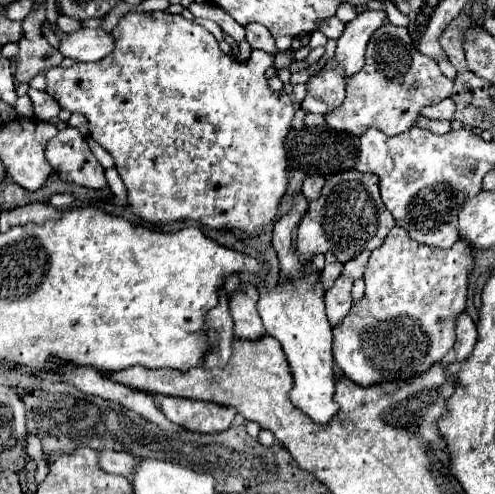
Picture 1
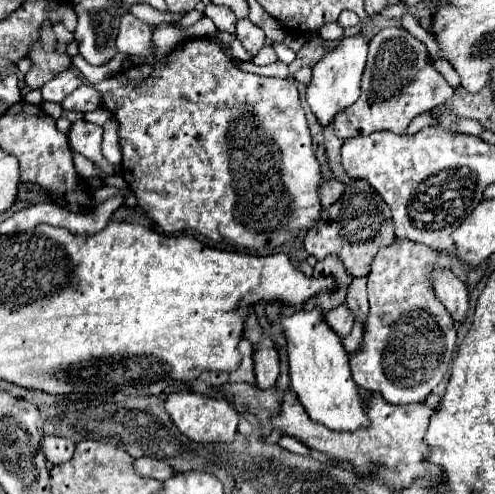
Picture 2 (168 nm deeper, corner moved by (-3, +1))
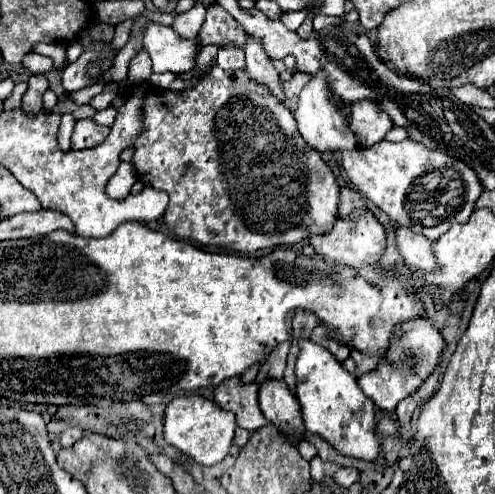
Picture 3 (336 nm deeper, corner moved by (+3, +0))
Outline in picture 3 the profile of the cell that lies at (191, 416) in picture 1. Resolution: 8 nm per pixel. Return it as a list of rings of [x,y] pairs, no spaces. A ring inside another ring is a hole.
[[[184,394],[176,396],[168,406],[164,414],[164,438],[168,444],[178,448],[180,452],[188,454],[192,460],[204,466],[212,466],[228,454],[234,438],[234,412],[222,410],[216,402],[198,396],[198,394]]]

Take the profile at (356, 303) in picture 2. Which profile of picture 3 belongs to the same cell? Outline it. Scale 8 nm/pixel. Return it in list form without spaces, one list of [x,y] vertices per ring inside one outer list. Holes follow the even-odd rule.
[[[350,350],[350,356],[356,362],[356,378],[360,378],[362,374],[368,374],[372,370],[376,370],[376,366],[380,362],[380,358],[372,358],[372,356],[368,356],[364,352],[358,352],[358,350]]]

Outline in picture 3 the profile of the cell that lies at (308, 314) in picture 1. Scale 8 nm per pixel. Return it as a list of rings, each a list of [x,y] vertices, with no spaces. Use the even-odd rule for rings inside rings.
[[[300,340],[296,360],[296,398],[302,404],[306,430],[322,436],[342,456],[376,462],[382,446],[376,436],[374,402],[360,390],[358,380],[342,368],[342,364],[312,340]]]

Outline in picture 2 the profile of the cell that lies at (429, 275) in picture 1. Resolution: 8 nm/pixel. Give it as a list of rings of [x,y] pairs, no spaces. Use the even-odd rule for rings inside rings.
[[[396,239],[392,245],[380,247],[368,273],[370,313],[360,339],[360,347],[350,353],[350,371],[358,387],[382,393],[382,397],[392,405],[410,405],[424,401],[430,391],[444,379],[452,359],[452,351],[456,345],[456,327],[450,313],[436,297],[434,285],[430,283],[432,271],[436,269],[450,269],[450,257],[426,245],[408,239]]]

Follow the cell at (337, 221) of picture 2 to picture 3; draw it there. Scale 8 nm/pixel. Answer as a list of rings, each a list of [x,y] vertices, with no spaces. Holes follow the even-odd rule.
[[[354,210],[350,218],[338,218],[332,232],[322,236],[312,236],[310,244],[320,256],[326,258],[326,262],[360,268],[362,264],[380,262],[386,248],[386,232],[384,232],[384,226],[378,222],[378,218],[370,210]]]

